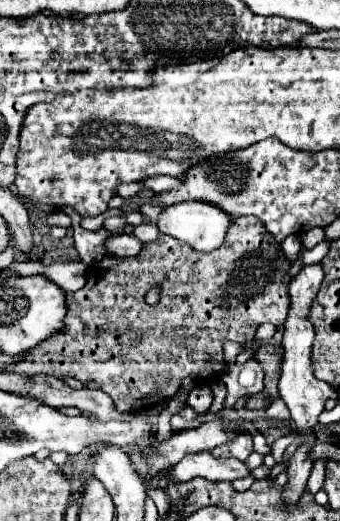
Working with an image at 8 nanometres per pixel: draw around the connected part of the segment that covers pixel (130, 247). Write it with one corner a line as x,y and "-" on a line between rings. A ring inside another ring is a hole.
119,234
105,240
105,250
113,256
137,256
141,248
143,242
137,240
133,234

